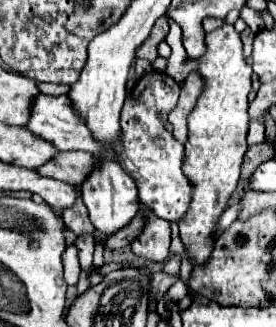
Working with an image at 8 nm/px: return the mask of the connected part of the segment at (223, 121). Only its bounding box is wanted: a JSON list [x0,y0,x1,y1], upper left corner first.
[179,23,253,267]

